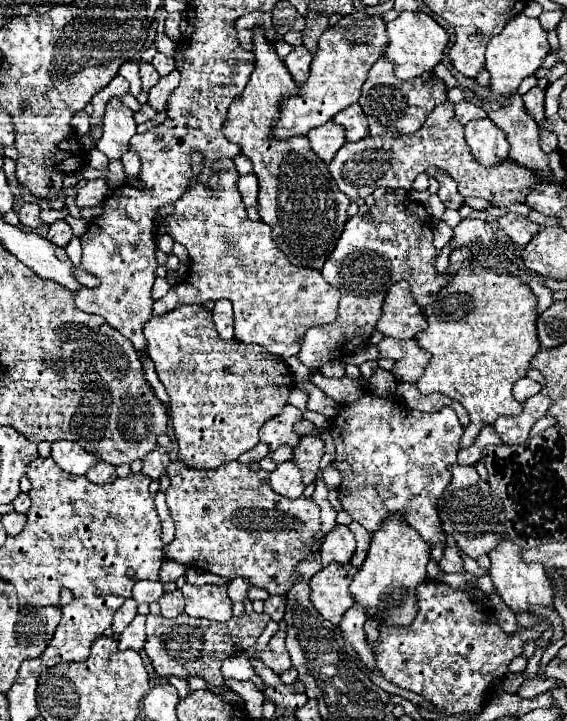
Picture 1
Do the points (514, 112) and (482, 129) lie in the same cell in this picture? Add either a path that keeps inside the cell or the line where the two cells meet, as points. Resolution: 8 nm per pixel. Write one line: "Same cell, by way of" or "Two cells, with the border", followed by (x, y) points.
Two cells, with the border (487, 117), (495, 125), (498, 125), (498, 128), (501, 128), (505, 132), (506, 138), (508, 139), (510, 145), (509, 157)

